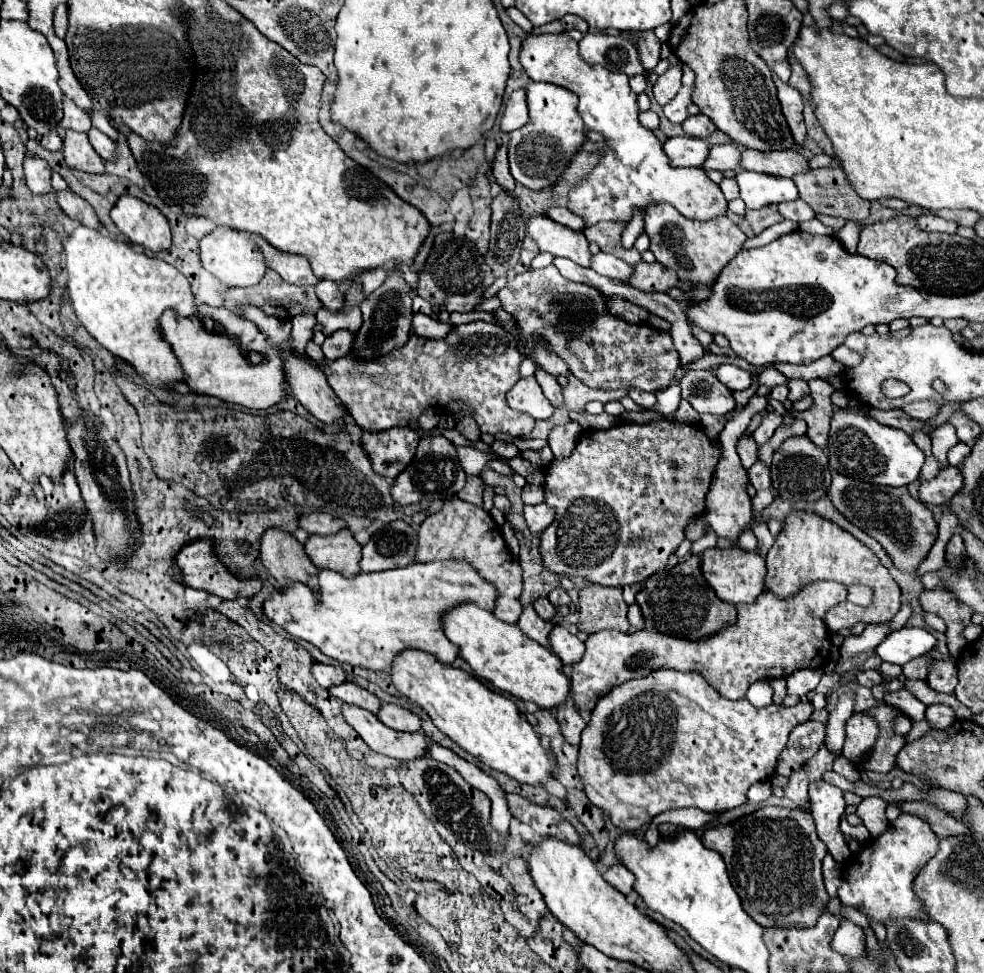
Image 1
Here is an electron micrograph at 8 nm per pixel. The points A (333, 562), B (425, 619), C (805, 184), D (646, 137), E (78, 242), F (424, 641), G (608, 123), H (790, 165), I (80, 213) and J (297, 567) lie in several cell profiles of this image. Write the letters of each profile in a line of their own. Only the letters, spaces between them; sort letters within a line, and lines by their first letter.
A
B F
C
D G
E
H
I
J

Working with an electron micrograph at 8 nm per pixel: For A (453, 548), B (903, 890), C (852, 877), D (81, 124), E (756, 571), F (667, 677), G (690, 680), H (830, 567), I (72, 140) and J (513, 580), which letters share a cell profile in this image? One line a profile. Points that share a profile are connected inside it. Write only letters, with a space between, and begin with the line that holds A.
A J
B C
D
E
F G
H
I

